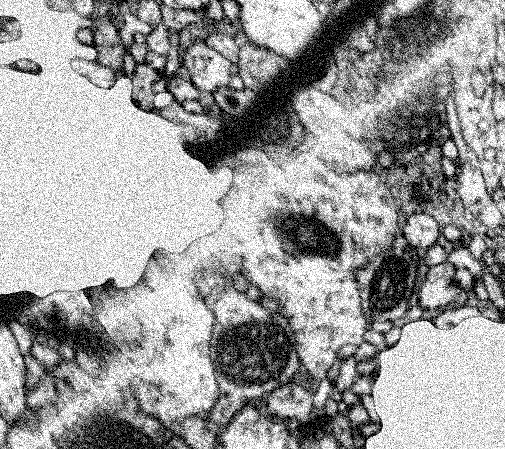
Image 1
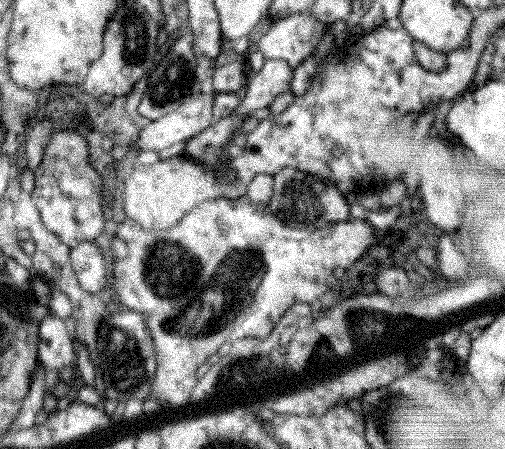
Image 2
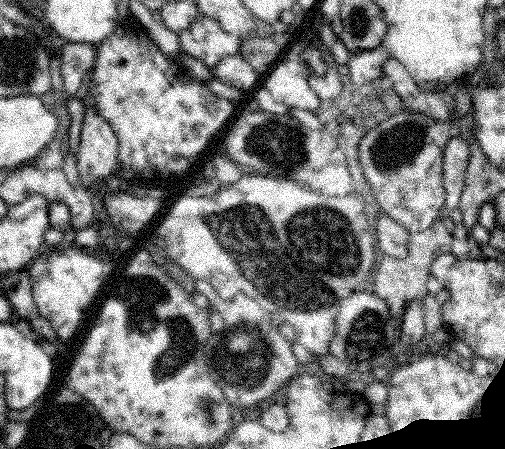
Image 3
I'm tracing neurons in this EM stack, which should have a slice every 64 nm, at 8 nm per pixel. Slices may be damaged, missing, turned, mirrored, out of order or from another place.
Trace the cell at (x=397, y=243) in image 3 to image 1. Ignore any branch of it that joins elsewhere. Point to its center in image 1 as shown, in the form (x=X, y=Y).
(x=422, y=230)

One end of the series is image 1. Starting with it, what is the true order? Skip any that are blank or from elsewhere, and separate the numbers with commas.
1, 2, 3

